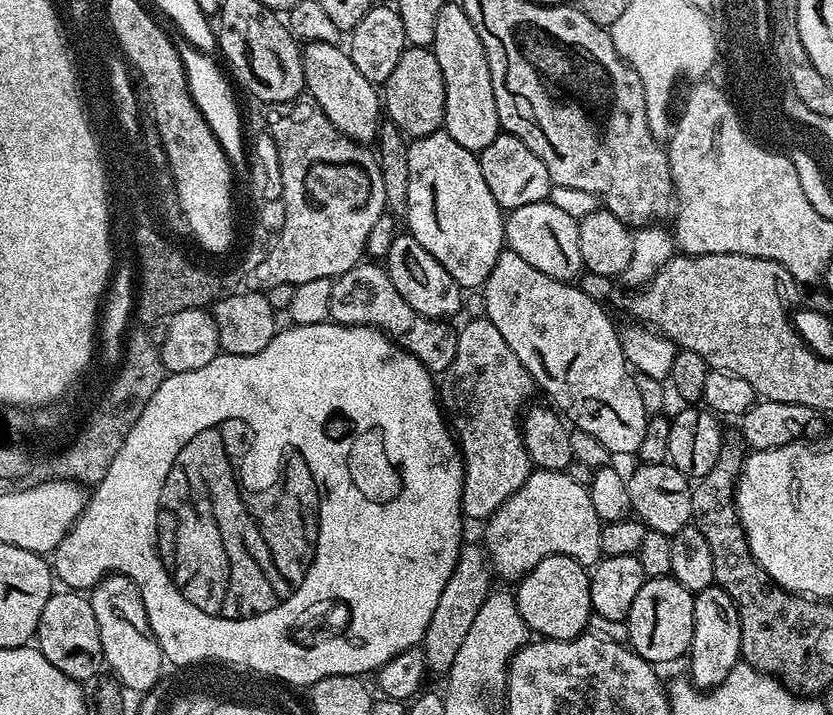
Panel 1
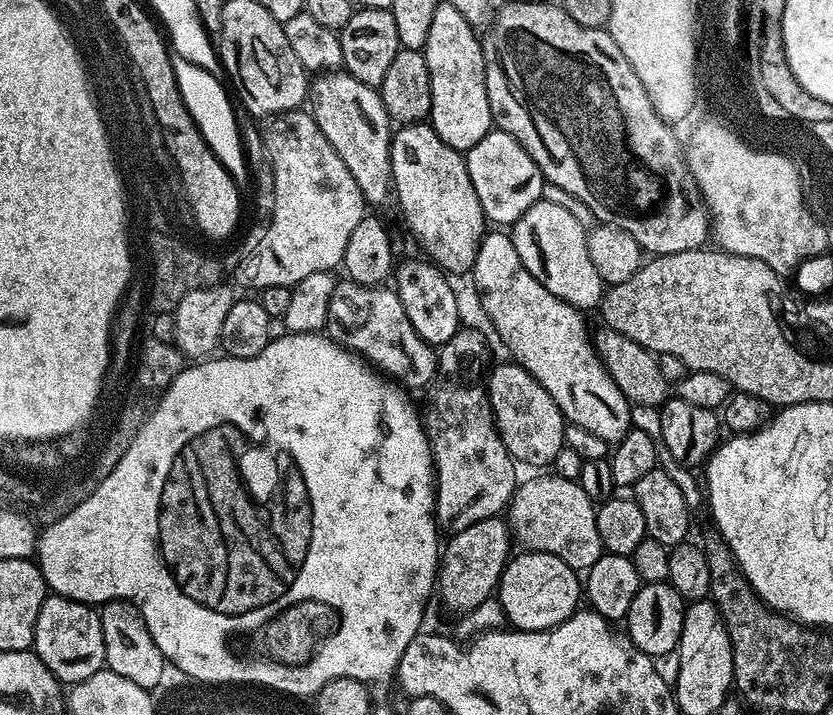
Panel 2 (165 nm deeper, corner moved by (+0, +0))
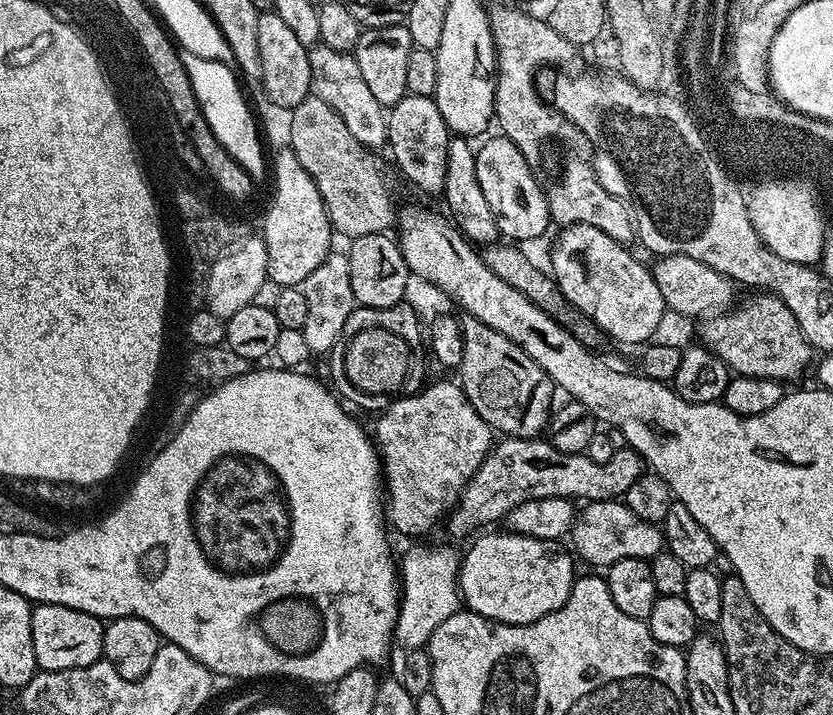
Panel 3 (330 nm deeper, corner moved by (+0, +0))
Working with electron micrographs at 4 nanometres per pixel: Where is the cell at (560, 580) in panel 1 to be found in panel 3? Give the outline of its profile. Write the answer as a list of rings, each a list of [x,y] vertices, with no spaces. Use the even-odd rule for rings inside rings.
[[[477,535],[471,541],[472,549],[463,553],[460,567],[462,600],[471,611],[497,624],[533,624],[567,602],[574,579],[573,557],[557,541],[507,535]]]

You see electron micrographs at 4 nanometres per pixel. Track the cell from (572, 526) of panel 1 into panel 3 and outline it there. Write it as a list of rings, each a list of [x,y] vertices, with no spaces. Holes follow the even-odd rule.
[[[594,500],[583,505],[570,529],[575,555],[588,564],[607,566],[622,558],[651,558],[665,547],[664,533],[657,525],[648,524],[633,514],[620,500]]]

